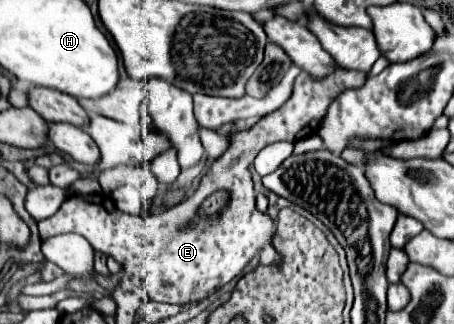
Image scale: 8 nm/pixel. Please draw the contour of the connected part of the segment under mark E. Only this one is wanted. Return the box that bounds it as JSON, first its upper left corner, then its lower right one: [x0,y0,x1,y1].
[38,68,366,304]

